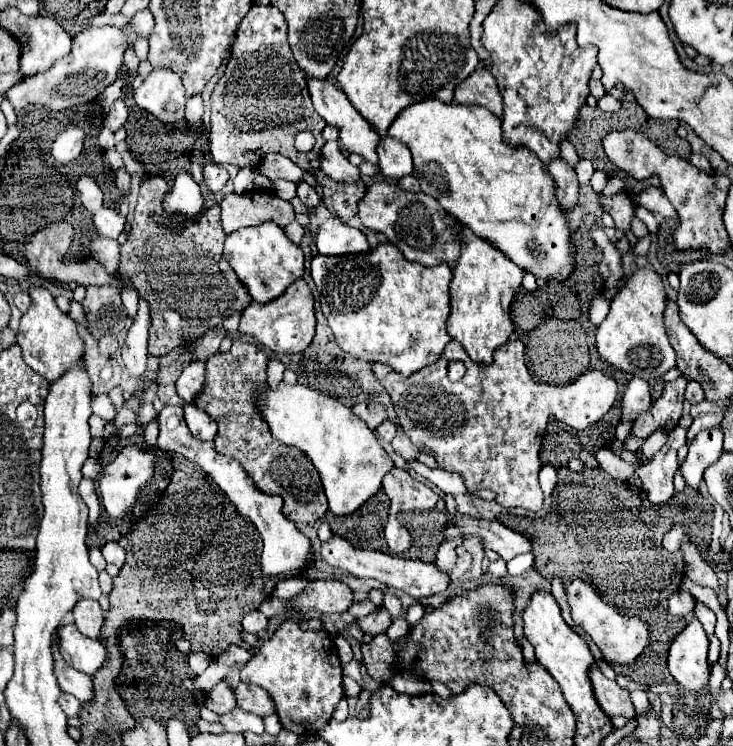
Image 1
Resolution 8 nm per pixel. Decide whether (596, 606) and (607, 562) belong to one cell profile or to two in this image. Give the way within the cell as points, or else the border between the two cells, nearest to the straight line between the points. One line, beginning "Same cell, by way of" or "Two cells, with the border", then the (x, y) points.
Two cells, with the border (583, 581), (587, 581), (593, 588), (596, 588), (600, 597), (603, 597), (604, 601), (607, 601), (610, 605), (615, 605), (616, 609)

